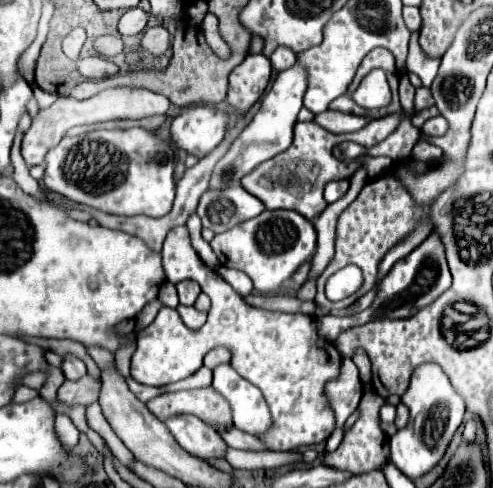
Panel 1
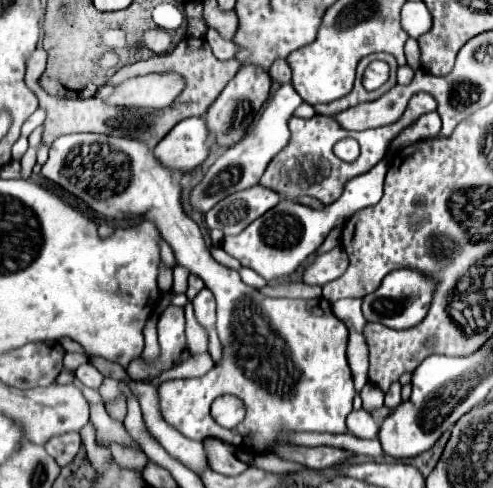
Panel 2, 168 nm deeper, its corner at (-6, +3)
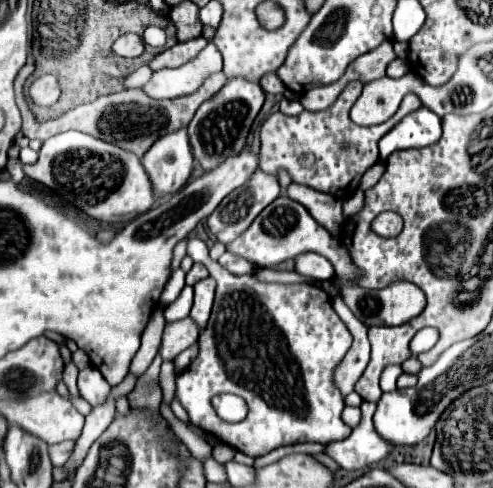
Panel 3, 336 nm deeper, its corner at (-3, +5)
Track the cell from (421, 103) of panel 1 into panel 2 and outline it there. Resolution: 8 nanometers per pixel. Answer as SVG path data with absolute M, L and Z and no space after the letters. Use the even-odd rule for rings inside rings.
M416 94L410 98L406 112L400 116L398 122L390 124L390 126L382 126L382 128L374 128L374 130L364 130L364 132L352 132L342 128L336 118L330 116L312 116L312 118L290 118L290 142L286 144L286 148L282 148L282 152L278 152L278 156L274 156L274 160L268 164L260 184L278 192L284 198L294 200L296 196L312 196L318 198L322 204L332 204L342 196L344 184L348 180L352 180L354 176L360 176L364 172L368 172L370 168L374 168L384 154L388 152L388 146L392 142L394 136L400 134L400 130L404 130L406 126L410 126L414 120L418 120L422 114L426 112L434 112L436 110L436 102L430 94ZM342 138L354 138L360 144L362 154L358 156L358 160L354 162L342 162L340 158L334 156L332 146L342 140Z

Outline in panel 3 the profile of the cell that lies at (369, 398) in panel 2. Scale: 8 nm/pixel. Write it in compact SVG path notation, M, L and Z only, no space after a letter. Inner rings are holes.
M365 400L361 408L363 408L363 420L351 432L351 436L325 446L325 454L331 456L345 470L359 470L359 468L371 466L387 458L393 448L393 446L387 446L387 442L383 442L383 438L379 438L379 434L373 428L371 418L375 414L377 404Z

